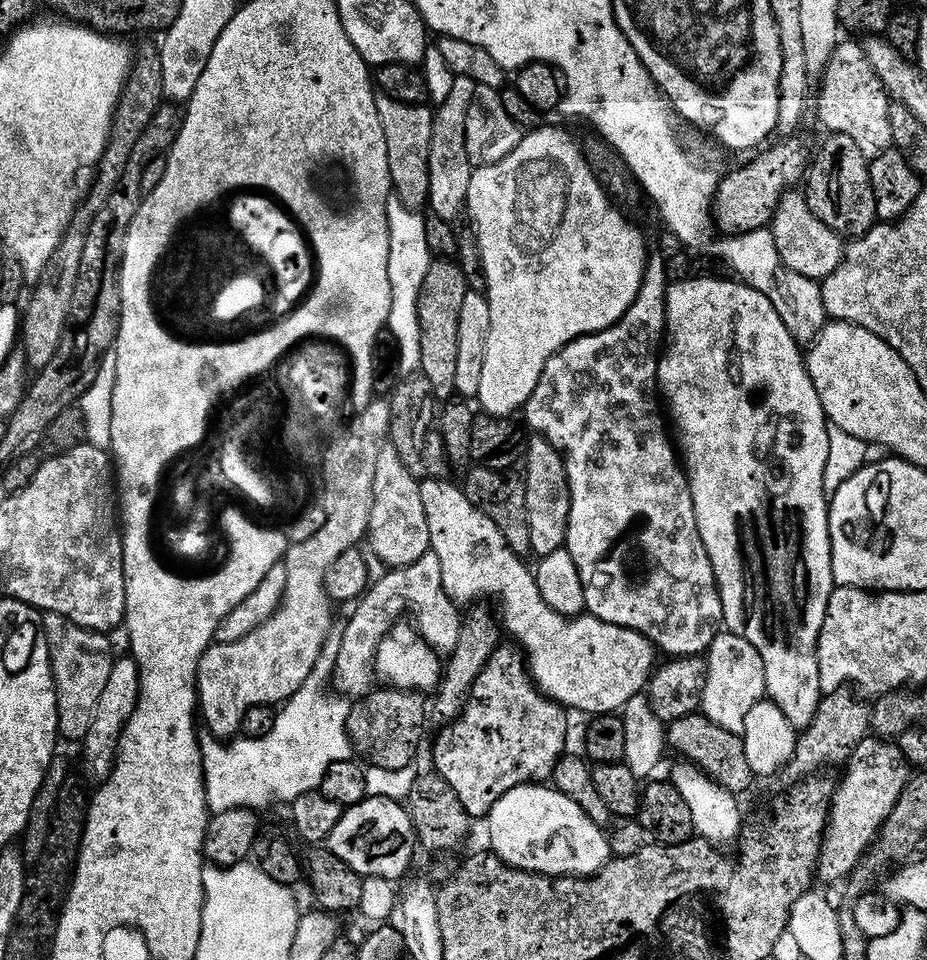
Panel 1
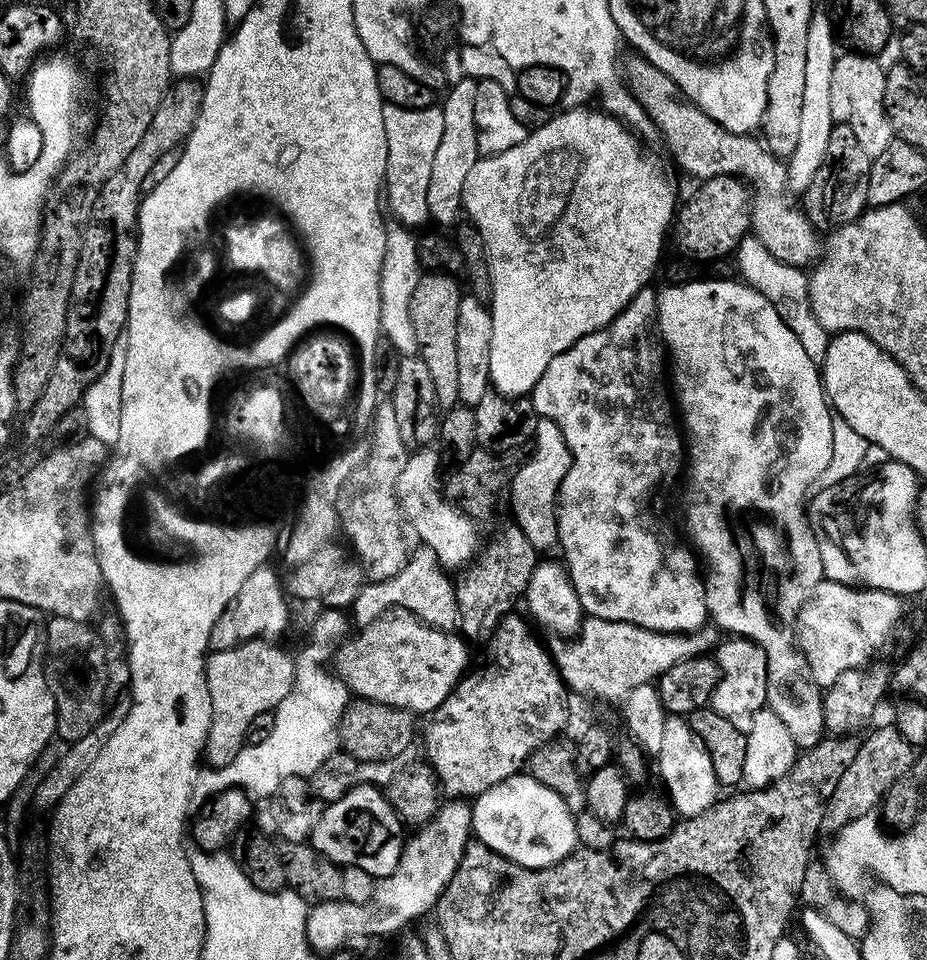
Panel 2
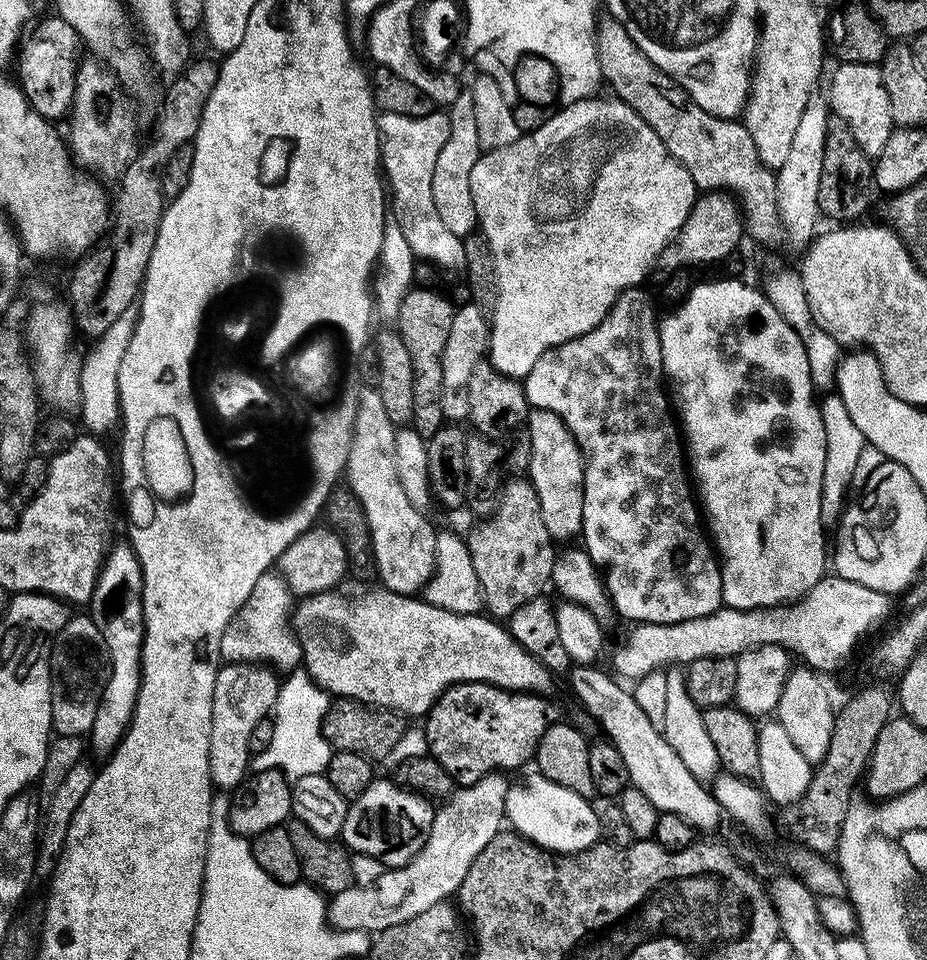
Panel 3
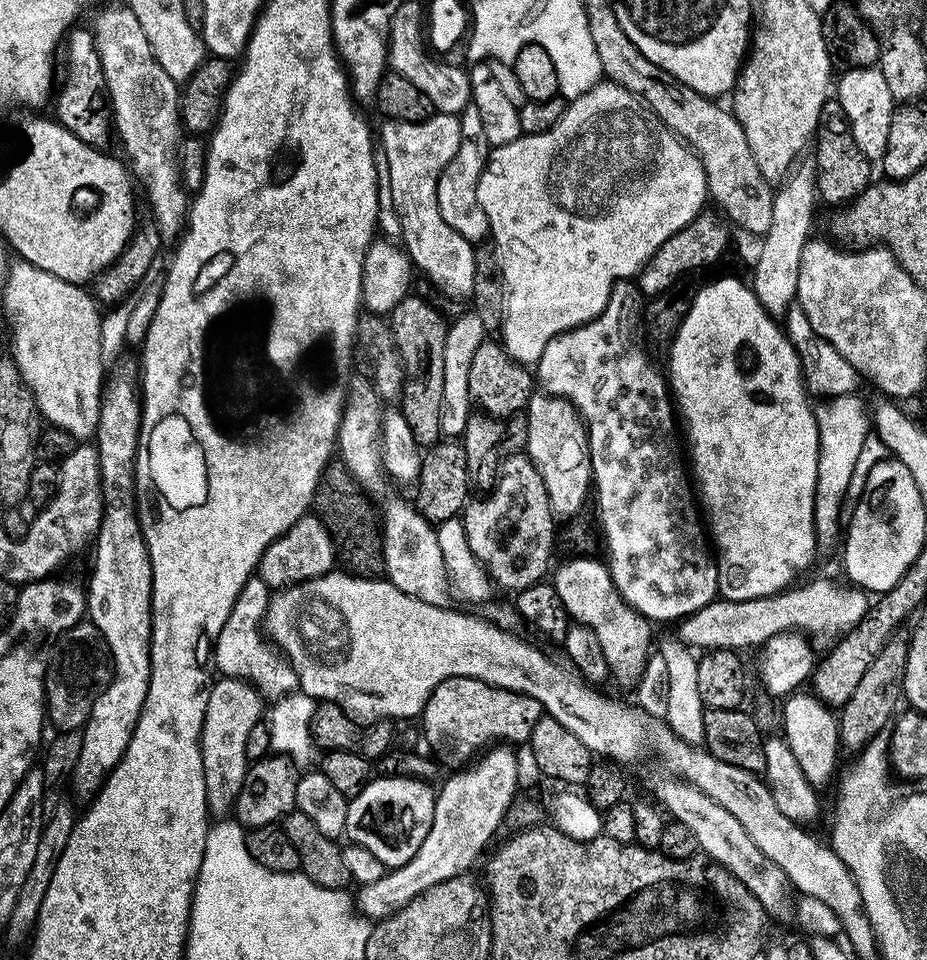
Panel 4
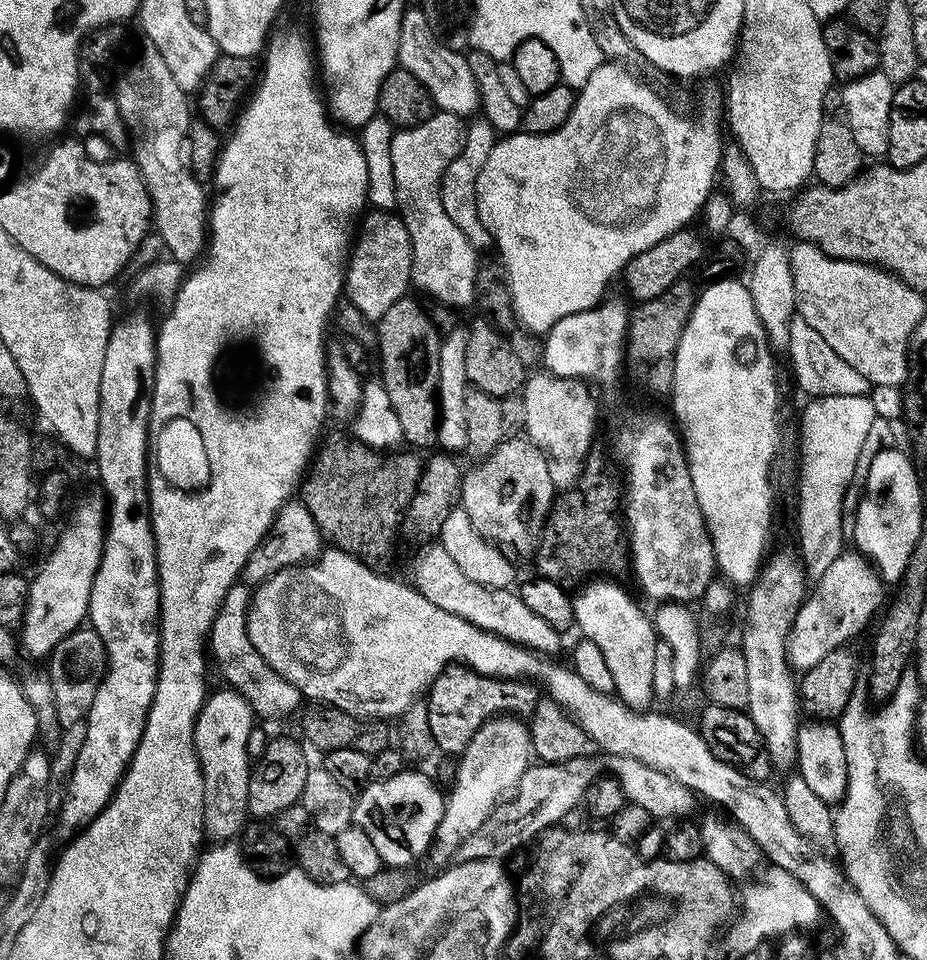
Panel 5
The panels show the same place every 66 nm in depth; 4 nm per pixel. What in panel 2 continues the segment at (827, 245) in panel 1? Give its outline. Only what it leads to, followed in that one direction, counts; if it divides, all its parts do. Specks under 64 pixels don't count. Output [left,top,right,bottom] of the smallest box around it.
[622,54,822,270]

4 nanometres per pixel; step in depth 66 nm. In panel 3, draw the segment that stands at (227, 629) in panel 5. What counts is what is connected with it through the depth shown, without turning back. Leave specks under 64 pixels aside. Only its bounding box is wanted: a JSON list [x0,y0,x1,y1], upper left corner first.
[220,570,304,674]

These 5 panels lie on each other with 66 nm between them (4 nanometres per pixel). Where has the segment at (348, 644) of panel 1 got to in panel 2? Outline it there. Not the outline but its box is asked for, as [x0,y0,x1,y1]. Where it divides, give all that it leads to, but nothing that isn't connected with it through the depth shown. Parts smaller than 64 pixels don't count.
[354,547,455,630]

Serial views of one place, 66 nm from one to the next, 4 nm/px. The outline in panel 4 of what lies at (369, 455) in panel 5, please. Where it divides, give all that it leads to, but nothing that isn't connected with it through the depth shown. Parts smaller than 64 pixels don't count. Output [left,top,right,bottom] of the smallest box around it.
[314,462,385,578]

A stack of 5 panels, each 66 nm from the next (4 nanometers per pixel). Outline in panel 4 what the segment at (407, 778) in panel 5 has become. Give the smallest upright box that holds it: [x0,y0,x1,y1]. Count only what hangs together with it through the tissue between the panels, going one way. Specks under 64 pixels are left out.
[346,774,436,870]

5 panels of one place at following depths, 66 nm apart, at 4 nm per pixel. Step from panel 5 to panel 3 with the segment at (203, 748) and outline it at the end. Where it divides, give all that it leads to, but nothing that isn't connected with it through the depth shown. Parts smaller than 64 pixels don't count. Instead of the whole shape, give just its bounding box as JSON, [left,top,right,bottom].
[210,662,281,790]

